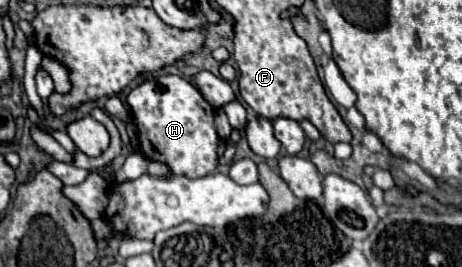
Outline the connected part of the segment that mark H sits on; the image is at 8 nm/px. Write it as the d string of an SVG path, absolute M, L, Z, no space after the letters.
M176 75L148 79L130 91L128 105L138 129L140 153L146 159L162 161L174 175L190 179L204 177L216 169L220 137L214 129L214 107L190 81Z

